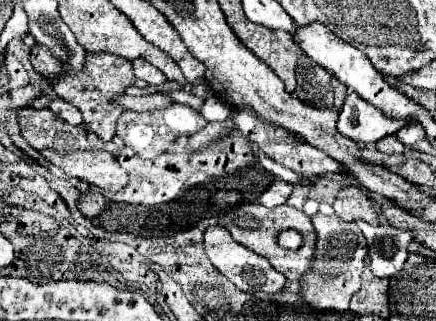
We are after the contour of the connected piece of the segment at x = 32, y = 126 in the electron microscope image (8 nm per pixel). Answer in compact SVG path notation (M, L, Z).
M28 105L18 109L18 123L20 123L20 133L28 141L28 145L34 147L46 161L62 169L68 177L82 179L106 191L120 191L128 183L128 173L118 165L114 155L110 155L108 151L92 151L88 145L86 129L80 125L74 127L60 121L60 117L52 115L48 107L34 109L32 105Z

